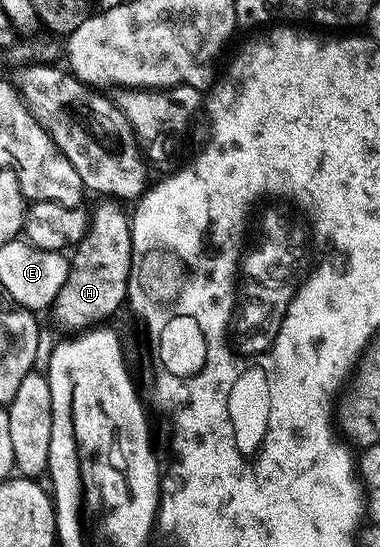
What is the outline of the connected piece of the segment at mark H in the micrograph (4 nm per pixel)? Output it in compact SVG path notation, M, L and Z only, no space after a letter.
M104 199L96 210L91 210L88 230L84 238L74 247L76 254L71 254L66 283L62 291L58 291L54 312L64 325L69 325L72 331L87 331L99 326L107 317L112 317L125 304L128 296L128 272L132 262L132 223L125 206L116 199Z

